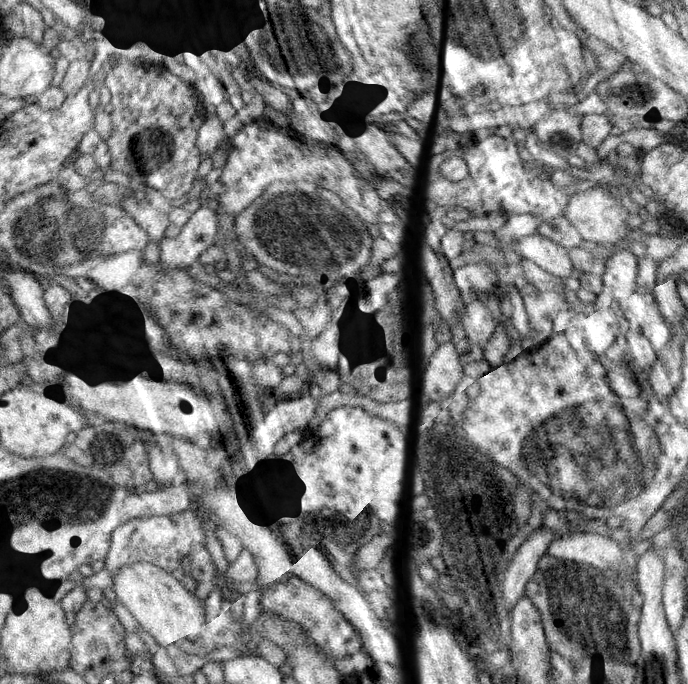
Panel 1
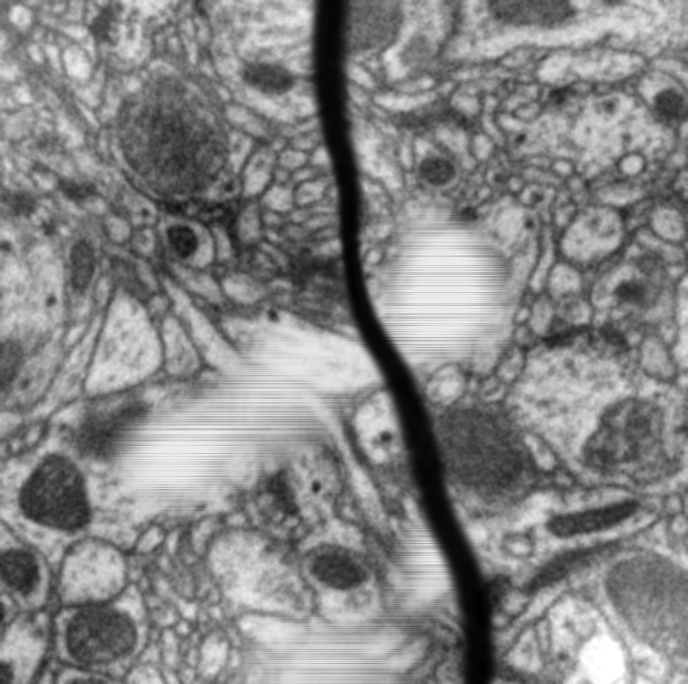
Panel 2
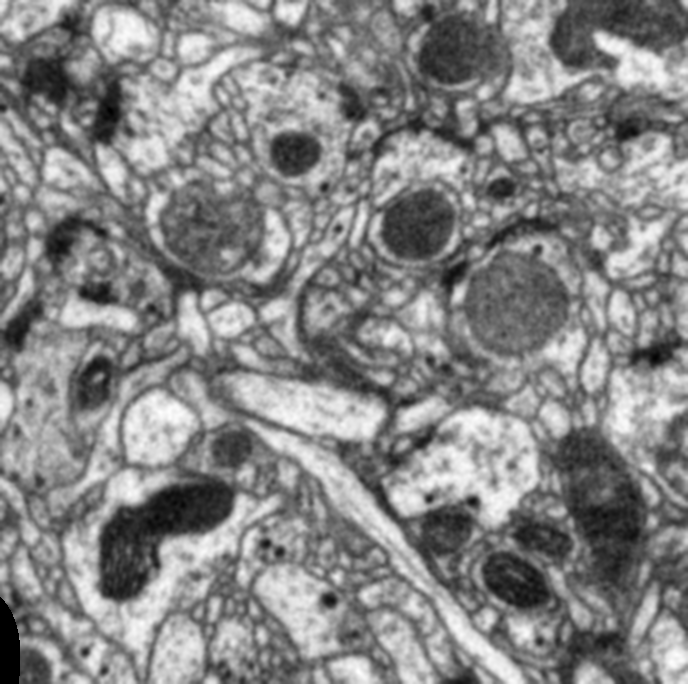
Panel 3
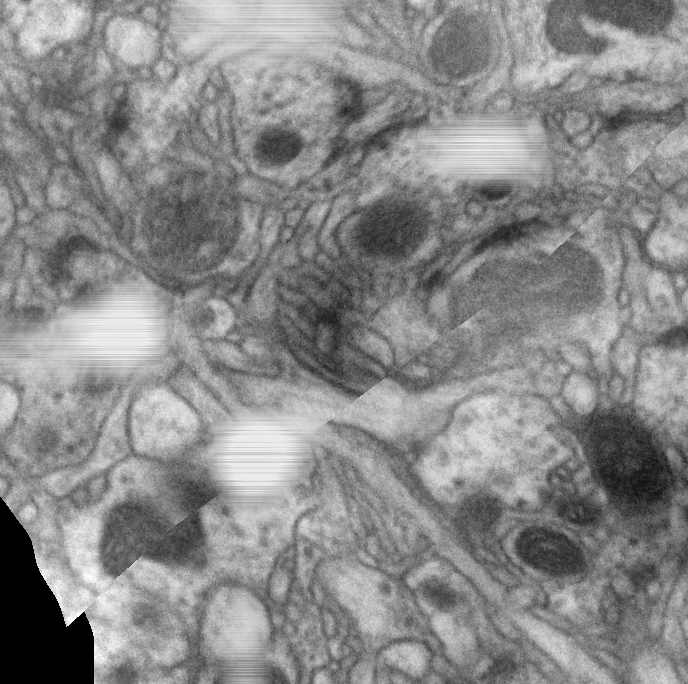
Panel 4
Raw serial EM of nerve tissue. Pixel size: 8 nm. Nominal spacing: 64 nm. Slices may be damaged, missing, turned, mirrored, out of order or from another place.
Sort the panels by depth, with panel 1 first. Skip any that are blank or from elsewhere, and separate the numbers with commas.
1, 3, 4, 2

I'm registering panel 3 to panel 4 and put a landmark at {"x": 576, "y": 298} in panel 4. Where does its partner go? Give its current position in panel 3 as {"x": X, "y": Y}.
{"x": 544, "y": 315}

